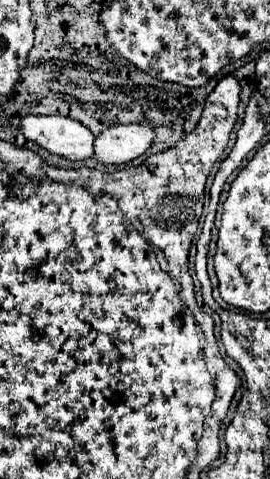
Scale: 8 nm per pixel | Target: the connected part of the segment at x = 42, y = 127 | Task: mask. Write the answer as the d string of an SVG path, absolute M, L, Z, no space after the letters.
M26 116L22 120L22 132L28 140L34 140L50 154L58 154L68 160L86 160L94 156L94 134L74 118Z

